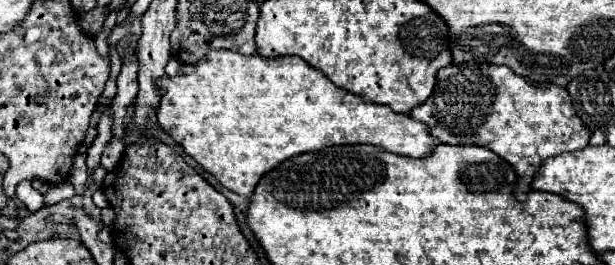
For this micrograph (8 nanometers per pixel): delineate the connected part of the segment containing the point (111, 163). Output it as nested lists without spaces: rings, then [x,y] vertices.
[[[112,140],[106,148],[104,148],[104,158],[102,158],[102,164],[106,170],[112,170],[118,162],[120,162],[120,156],[124,152],[124,140]]]

